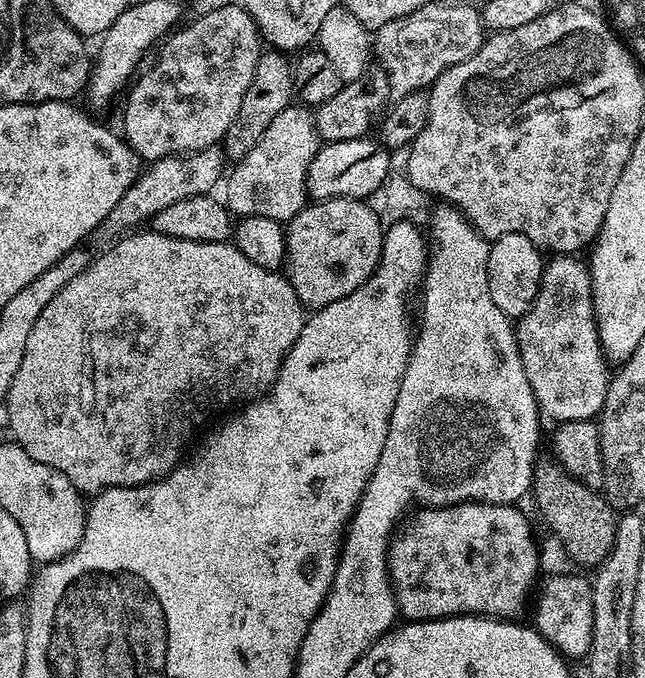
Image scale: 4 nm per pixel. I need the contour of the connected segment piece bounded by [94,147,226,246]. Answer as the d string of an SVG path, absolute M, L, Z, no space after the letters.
M219 147L151 161L141 171L140 179L133 182L130 190L122 194L122 198L118 198L114 210L106 214L106 218L94 233L94 240L96 239L100 246L111 246L121 236L139 229L143 220L151 221L155 218L158 210L166 210L166 206L174 206L174 202L182 202L186 198L209 195L213 191L212 187L219 180L221 183L225 175L224 164L226 165L226 157Z

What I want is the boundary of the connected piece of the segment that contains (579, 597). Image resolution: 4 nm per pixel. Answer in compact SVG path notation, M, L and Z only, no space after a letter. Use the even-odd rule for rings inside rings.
M587 575L585 577L546 576L539 581L538 591L534 596L536 631L543 634L549 644L569 661L575 662L579 656L580 659L587 657L594 634L594 598L589 577Z

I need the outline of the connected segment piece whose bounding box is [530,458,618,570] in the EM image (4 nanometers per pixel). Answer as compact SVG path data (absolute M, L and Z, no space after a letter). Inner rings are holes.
M541 459L532 472L531 499L536 499L536 508L545 526L560 539L569 558L576 564L585 564L589 570L595 569L608 557L614 546L617 509L597 489L578 482L578 478L571 476L555 459L547 459Z

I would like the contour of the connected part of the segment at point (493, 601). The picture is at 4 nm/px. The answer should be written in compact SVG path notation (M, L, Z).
M469 502L449 504L447 508L424 506L413 511L412 524L405 523L388 545L388 579L392 581L392 595L396 597L399 615L408 622L465 614L510 621L523 617L520 615L527 608L529 611L534 585L541 572L532 524L518 509L516 504Z

